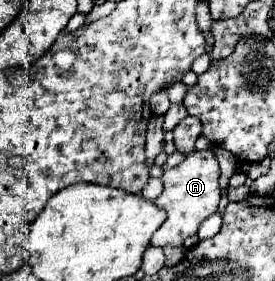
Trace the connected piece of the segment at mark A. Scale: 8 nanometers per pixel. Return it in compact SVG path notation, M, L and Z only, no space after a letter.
M197 151L185 157L185 161L169 171L163 173L163 195L155 201L165 213L165 225L161 225L161 231L157 231L151 239L151 245L155 247L181 247L183 241L197 233L201 221L205 221L209 215L213 215L219 207L221 189L219 189L219 163L211 151Z

